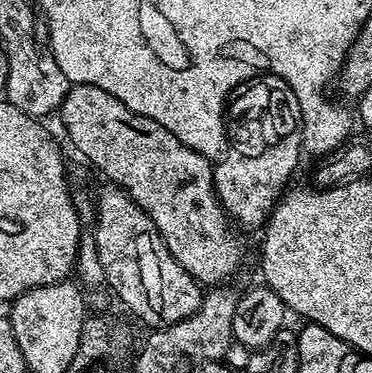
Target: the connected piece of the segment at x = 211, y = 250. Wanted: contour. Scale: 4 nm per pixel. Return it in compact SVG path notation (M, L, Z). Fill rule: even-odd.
M72 85L64 102L60 104L59 117L73 147L86 160L93 161L108 176L105 178L111 184L125 189L132 202L146 211L174 259L195 281L204 287L216 287L239 271L240 260L244 257L244 245L235 233L237 230L228 229L230 218L216 194L212 174L214 165L209 158L198 155L196 150L186 147L174 134L166 131L166 127L141 113L135 113L133 109L126 107L126 103L114 99L114 95L102 91L102 87Z

